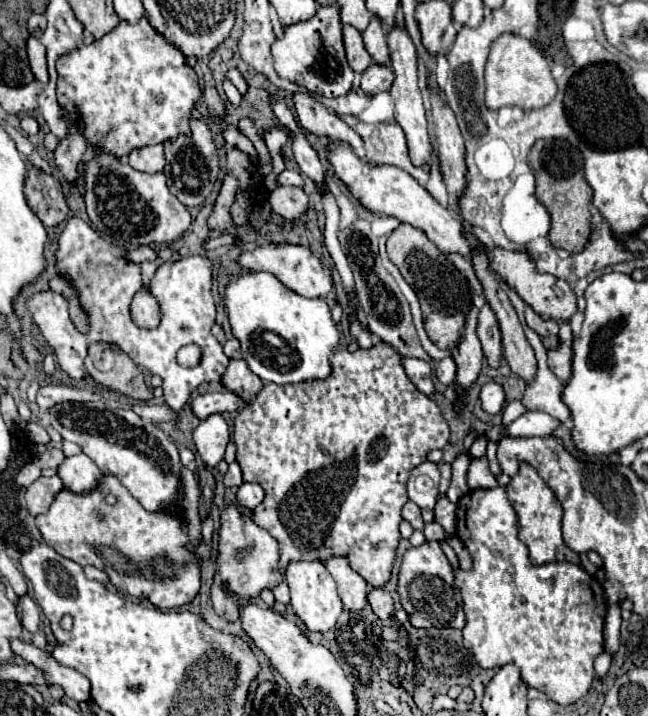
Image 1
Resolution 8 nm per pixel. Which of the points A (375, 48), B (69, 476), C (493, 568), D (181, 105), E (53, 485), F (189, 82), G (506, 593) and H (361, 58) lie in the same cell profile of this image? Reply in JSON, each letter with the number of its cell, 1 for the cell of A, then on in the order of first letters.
{"A":1,"B":2,"C":3,"D":4,"E":5,"F":4,"G":3,"H":6}

